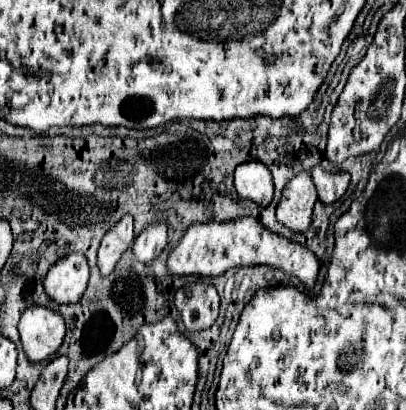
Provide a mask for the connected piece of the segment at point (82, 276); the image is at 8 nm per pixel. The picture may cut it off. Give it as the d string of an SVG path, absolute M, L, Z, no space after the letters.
M70 253L60 259L46 275L44 289L46 295L62 305L80 301L84 289L88 287L88 263L80 253Z

